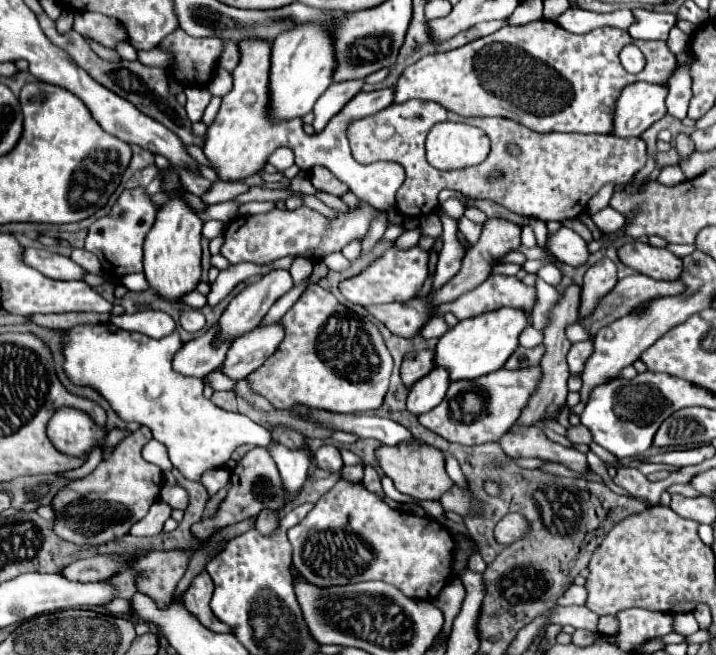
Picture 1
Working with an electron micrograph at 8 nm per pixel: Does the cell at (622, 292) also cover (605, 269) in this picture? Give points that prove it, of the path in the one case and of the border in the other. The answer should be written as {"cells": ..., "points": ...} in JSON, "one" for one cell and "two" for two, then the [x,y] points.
{"cells":"two","points":[[579,318],[586,317],[591,313],[599,304],[601,297],[604,297],[615,287],[618,278]]}

